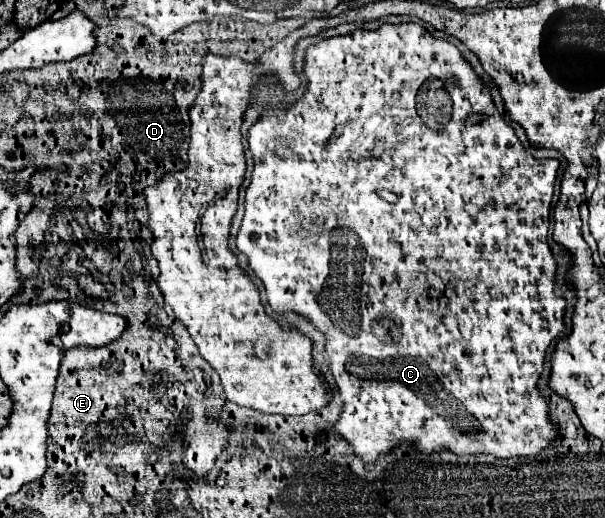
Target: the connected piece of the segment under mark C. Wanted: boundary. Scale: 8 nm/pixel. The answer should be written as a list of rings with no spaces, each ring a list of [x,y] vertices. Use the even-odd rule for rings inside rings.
[[[416,22],[382,24],[378,30],[354,30],[352,34],[324,38],[306,48],[300,76],[308,82],[304,96],[286,108],[268,102],[258,122],[248,128],[248,148],[252,152],[254,170],[246,188],[244,218],[236,234],[236,246],[248,256],[250,268],[262,280],[266,302],[276,312],[294,312],[310,320],[314,328],[326,336],[324,358],[344,402],[342,414],[338,422],[332,424],[332,430],[346,438],[366,464],[374,464],[398,444],[412,444],[416,452],[422,454],[442,450],[464,450],[466,454],[466,450],[470,450],[470,454],[492,454],[496,458],[536,456],[550,448],[560,430],[558,424],[550,420],[548,400],[542,396],[538,384],[544,370],[546,348],[564,332],[566,298],[554,290],[558,266],[547,242],[552,194],[560,162],[554,158],[532,158],[520,144],[512,126],[500,116],[492,102],[490,88],[462,52],[448,40],[430,36],[430,32]],[[374,190],[388,190],[396,200],[386,200],[384,192]]]

